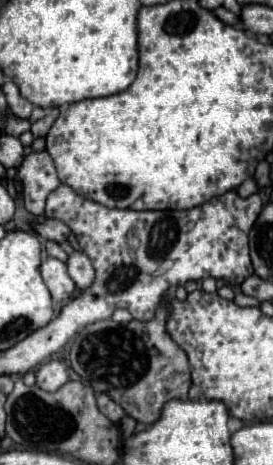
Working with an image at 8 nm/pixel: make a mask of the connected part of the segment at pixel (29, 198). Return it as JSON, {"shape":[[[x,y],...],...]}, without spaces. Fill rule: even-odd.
{"shape":[[[46,150],[28,154],[18,168],[18,178],[24,184],[22,196],[26,202],[26,210],[34,216],[44,214],[48,194],[60,186],[50,154]]]}

